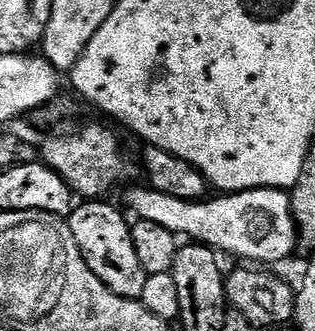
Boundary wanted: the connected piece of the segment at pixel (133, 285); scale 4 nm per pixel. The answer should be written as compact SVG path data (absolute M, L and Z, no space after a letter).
M81 202L74 207L67 217L67 223L87 266L115 294L119 294L124 300L140 300L145 285L145 271L139 266L139 254L135 254L135 242L131 231L130 221L125 221L126 213L120 207L112 208L109 202Z

